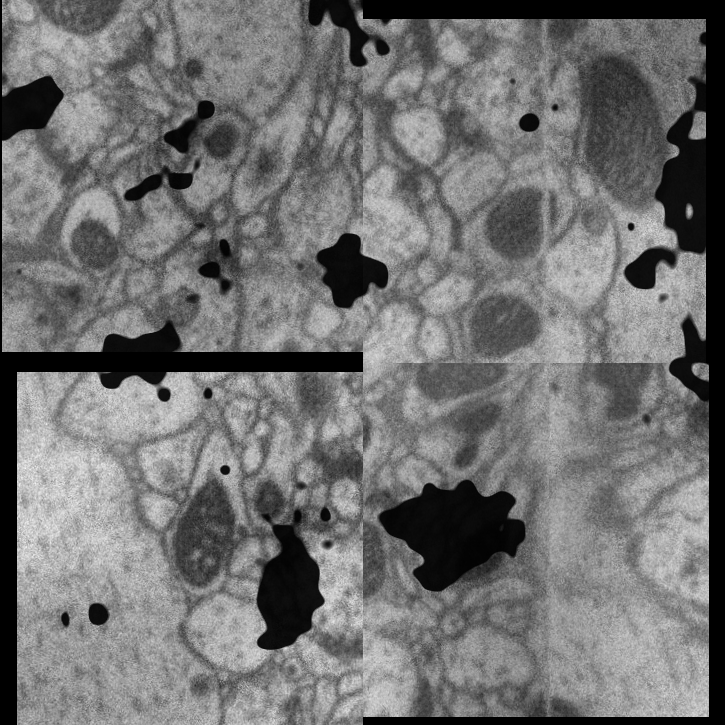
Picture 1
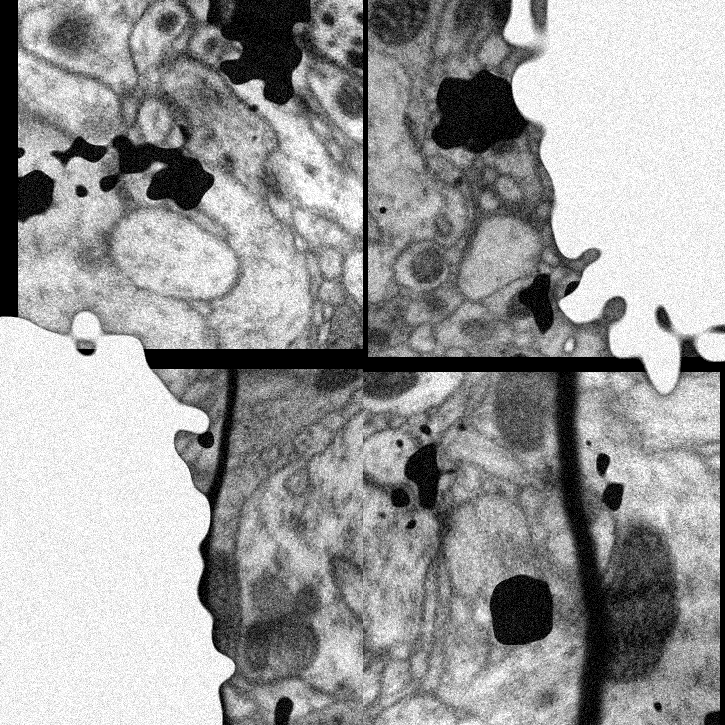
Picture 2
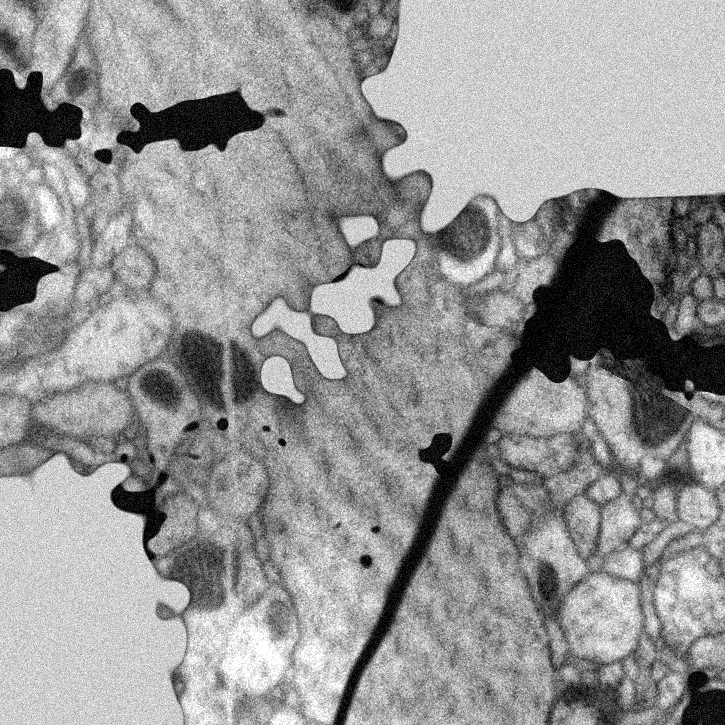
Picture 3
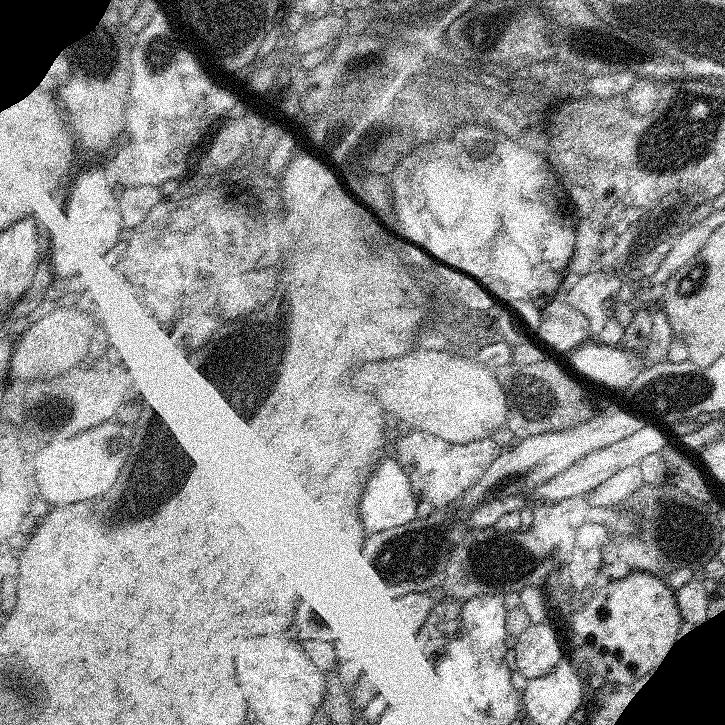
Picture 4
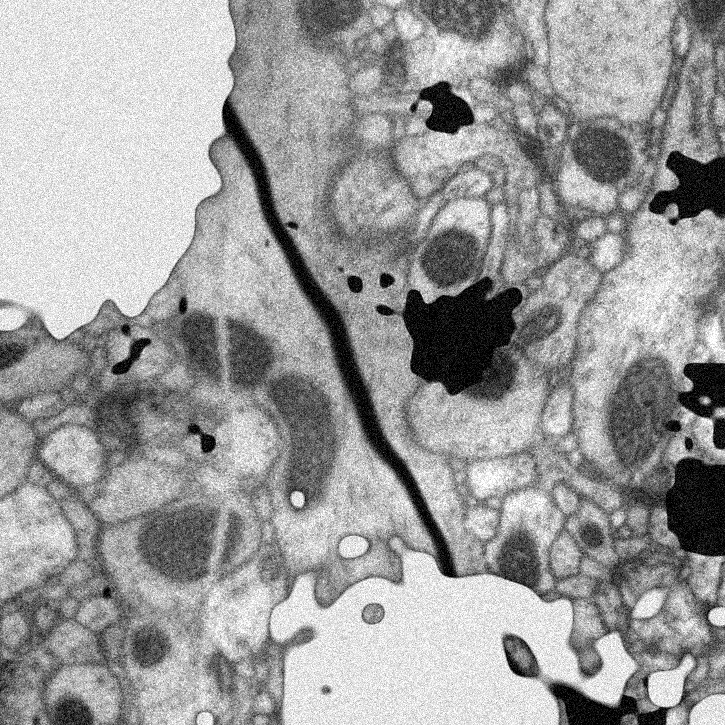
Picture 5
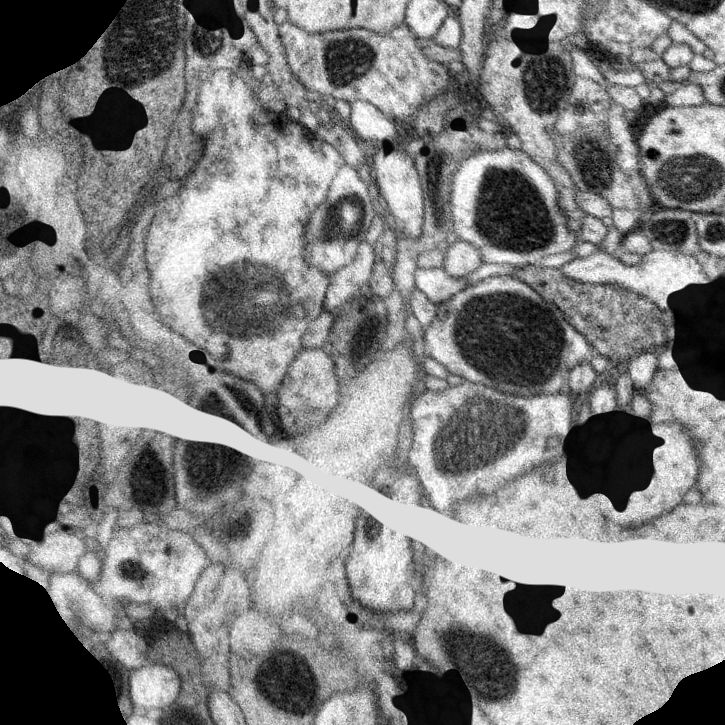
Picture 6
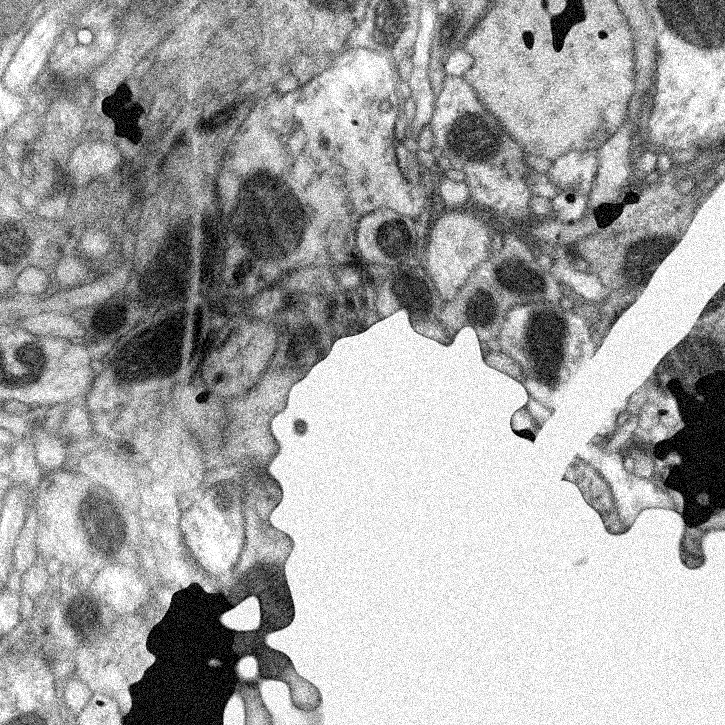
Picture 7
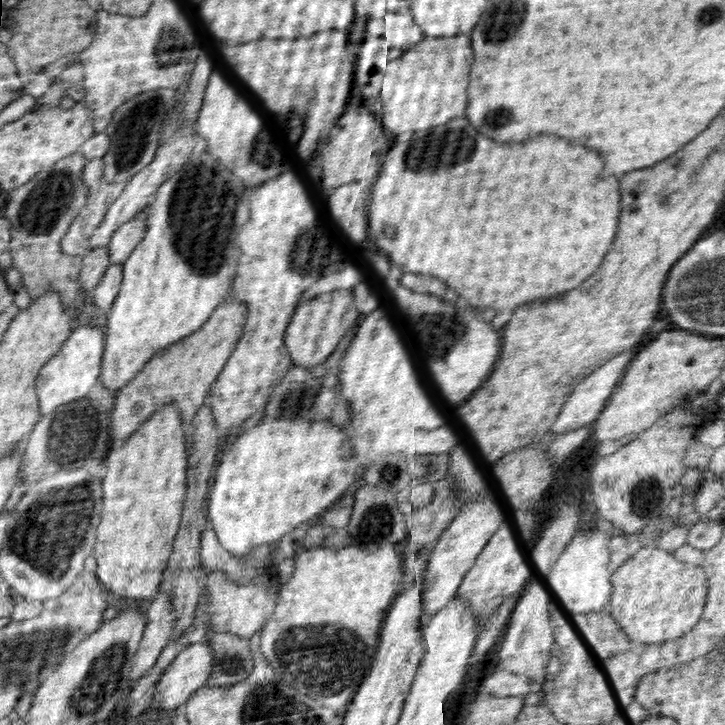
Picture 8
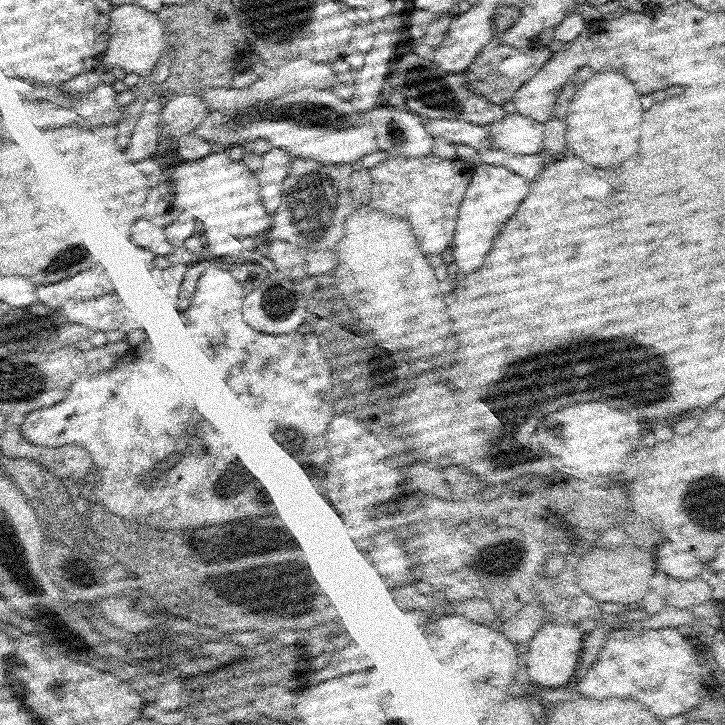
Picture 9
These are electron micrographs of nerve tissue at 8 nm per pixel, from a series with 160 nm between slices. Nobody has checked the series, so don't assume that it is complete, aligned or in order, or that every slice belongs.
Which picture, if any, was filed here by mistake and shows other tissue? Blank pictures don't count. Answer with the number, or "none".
8

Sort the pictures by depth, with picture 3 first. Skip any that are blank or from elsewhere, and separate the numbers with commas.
3, 5, 1, 4, 9, 2, 7, 6

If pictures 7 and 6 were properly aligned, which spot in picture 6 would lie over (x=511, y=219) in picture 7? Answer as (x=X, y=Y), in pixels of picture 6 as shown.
(x=418, y=97)

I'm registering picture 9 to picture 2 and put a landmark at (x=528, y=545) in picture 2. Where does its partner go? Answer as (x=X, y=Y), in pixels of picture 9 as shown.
(x=612, y=551)

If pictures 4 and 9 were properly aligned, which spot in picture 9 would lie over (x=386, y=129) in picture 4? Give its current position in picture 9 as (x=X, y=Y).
(x=200, y=547)

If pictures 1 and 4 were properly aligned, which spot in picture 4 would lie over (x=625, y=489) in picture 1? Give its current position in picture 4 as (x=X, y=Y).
(x=458, y=125)

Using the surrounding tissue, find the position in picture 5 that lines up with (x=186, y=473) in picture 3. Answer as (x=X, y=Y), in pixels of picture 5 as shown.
(x=169, y=437)

